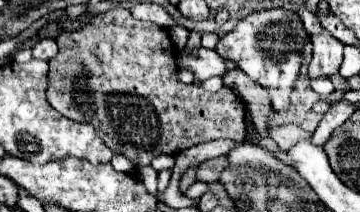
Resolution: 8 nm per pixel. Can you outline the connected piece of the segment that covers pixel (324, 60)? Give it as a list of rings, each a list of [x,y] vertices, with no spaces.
[[[322,30],[322,34],[312,36],[312,44],[314,44],[314,52],[308,70],[310,78],[338,74],[338,68],[342,64],[344,44],[338,38],[334,38],[328,30]]]

